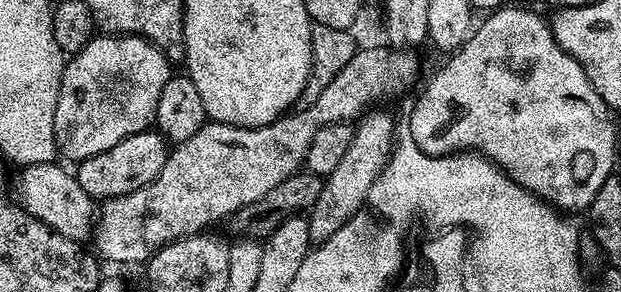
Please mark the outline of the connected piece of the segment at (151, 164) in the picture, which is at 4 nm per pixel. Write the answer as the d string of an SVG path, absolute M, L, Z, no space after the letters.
M158 131L135 133L122 143L114 143L110 151L102 151L90 159L79 162L74 172L82 191L94 199L109 197L124 197L128 193L146 187L146 183L153 181L162 171L170 152L169 142Z

